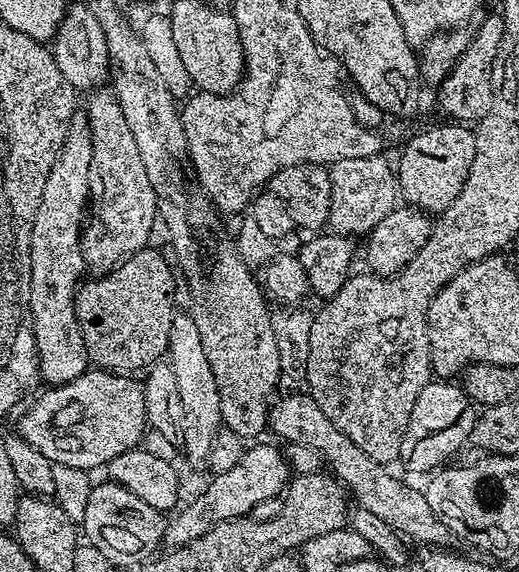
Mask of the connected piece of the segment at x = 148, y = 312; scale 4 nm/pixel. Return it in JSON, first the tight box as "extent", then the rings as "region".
{"extent":[74,246,174,374],"region":[[[154,246],[141,248],[127,257],[122,264],[116,265],[97,278],[87,279],[74,293],[76,318],[80,322],[80,330],[84,338],[86,355],[95,369],[108,372],[130,374],[133,368],[145,370],[151,364],[161,361],[167,355],[169,346],[169,330],[172,327],[174,314],[173,304],[173,267]]]}

